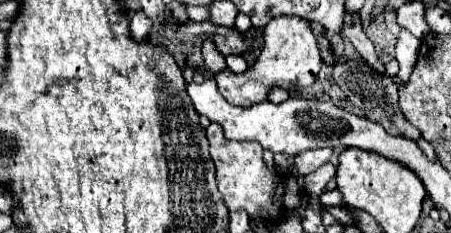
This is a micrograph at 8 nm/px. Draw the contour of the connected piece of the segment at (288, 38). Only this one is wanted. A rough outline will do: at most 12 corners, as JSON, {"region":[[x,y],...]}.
{"region":[[275,16],[245,74],[215,74],[231,104],[311,86],[321,54],[299,16]]}

